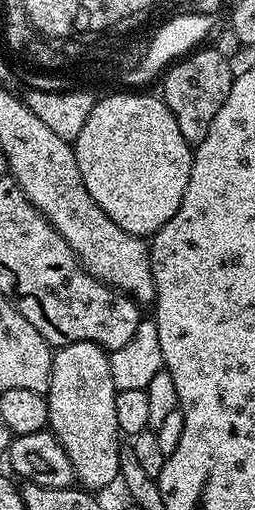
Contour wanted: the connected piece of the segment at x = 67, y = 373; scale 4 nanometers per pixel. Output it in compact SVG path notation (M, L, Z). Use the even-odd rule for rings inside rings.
M97 343L66 345L53 354L46 392L48 427L70 459L75 482L93 493L100 493L120 477L122 436L118 417L114 417L116 393L109 356Z

